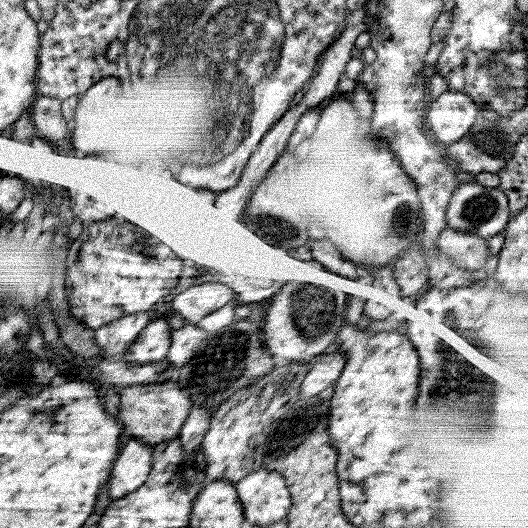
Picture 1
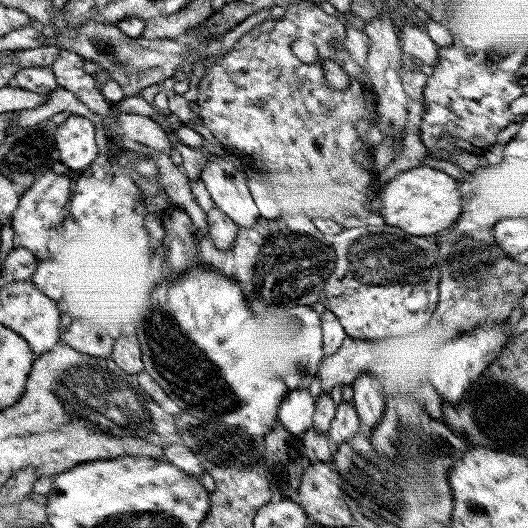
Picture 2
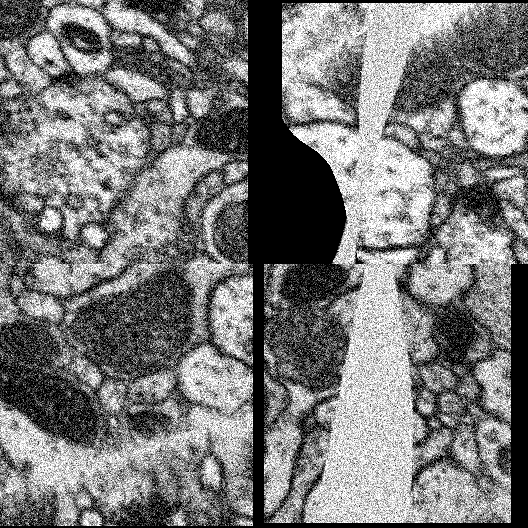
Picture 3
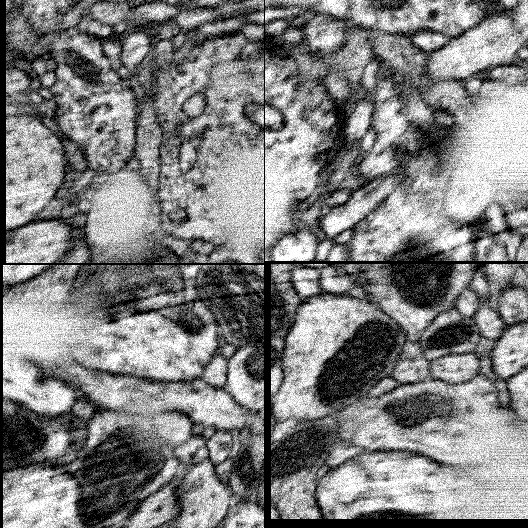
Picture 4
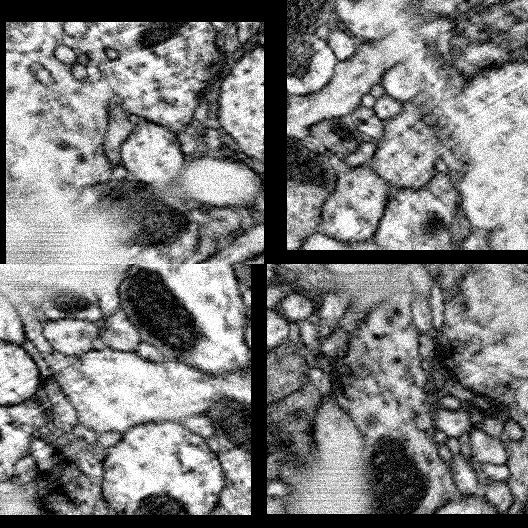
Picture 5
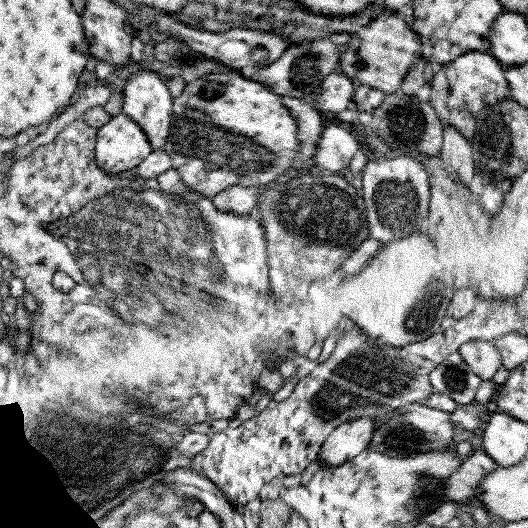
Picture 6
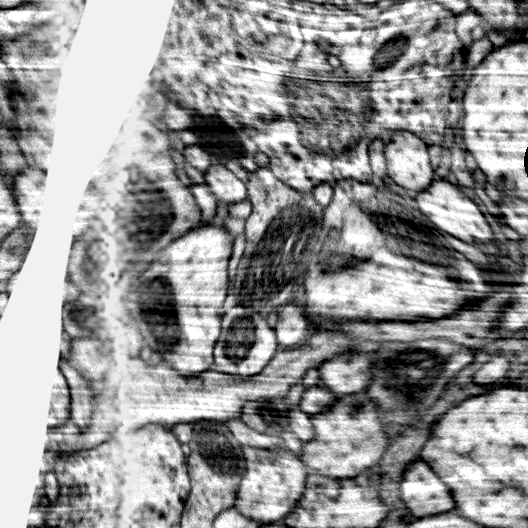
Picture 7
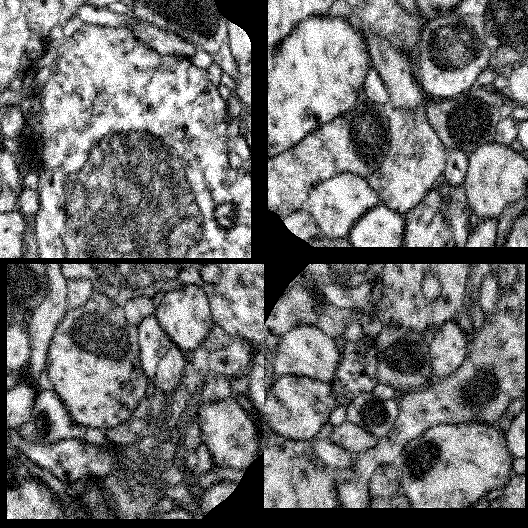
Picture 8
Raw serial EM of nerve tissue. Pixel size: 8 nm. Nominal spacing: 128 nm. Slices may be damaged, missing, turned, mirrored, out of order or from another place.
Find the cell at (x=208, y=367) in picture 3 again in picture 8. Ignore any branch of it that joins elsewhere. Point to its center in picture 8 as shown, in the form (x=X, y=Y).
(x=310, y=354)

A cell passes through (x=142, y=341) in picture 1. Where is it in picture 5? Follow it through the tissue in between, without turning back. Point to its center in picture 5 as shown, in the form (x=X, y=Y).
(x=401, y=81)

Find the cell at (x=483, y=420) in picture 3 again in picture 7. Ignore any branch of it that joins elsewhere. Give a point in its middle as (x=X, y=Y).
(x=240, y=346)

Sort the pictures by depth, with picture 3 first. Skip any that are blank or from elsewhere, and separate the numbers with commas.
3, 2, 4, 5, 7, 6, 8, 1

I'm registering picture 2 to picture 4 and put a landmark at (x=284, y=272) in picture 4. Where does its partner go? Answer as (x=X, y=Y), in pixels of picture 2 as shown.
(x=245, y=235)

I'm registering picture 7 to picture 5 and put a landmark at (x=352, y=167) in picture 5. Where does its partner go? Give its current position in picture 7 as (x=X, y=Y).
(x=265, y=456)

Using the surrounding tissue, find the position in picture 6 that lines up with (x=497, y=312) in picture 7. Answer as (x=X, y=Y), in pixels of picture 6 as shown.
(x=230, y=58)

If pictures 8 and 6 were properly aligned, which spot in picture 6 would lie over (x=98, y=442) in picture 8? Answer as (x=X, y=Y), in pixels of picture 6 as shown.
(x=240, y=61)

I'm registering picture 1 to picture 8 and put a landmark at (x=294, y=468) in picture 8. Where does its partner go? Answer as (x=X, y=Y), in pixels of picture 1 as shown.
(x=478, y=321)

